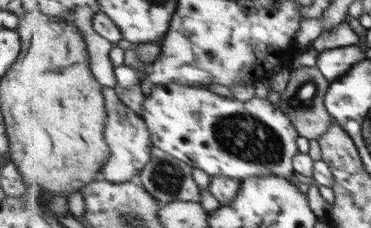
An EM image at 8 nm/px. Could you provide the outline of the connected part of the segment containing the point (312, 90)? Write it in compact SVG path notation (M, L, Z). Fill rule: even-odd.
M317 66L294 67L286 89L280 94L278 105L291 118L291 122L300 132L300 136L317 141L331 128L333 119L325 104L326 95L331 84L332 82L323 76Z

